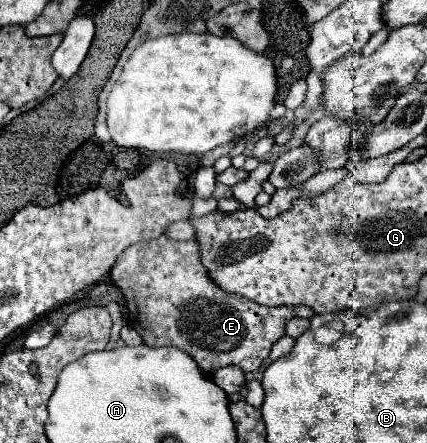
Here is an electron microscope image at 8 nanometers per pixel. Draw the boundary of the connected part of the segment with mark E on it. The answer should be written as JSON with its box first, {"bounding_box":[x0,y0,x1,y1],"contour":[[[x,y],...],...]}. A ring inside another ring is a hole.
{"bounding_box":[111,235,295,375],"contour":[[[163,235],[135,243],[133,247],[121,251],[121,257],[117,257],[111,267],[111,283],[121,289],[129,309],[129,325],[141,333],[145,345],[177,347],[189,353],[199,369],[207,375],[227,365],[237,365],[243,371],[259,369],[261,363],[269,357],[271,345],[285,335],[287,321],[295,317],[293,307],[265,307],[223,291],[207,277],[195,241],[175,241]]]}

